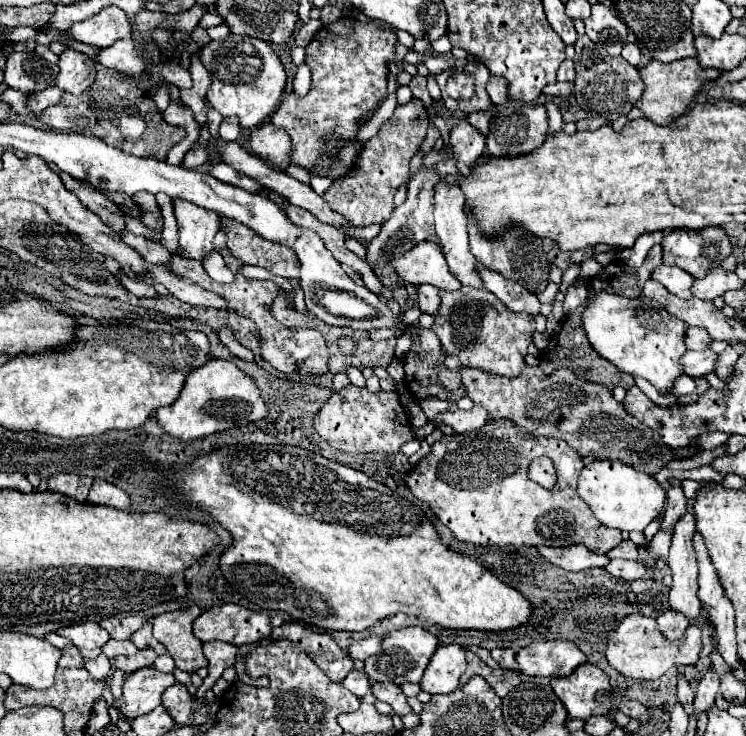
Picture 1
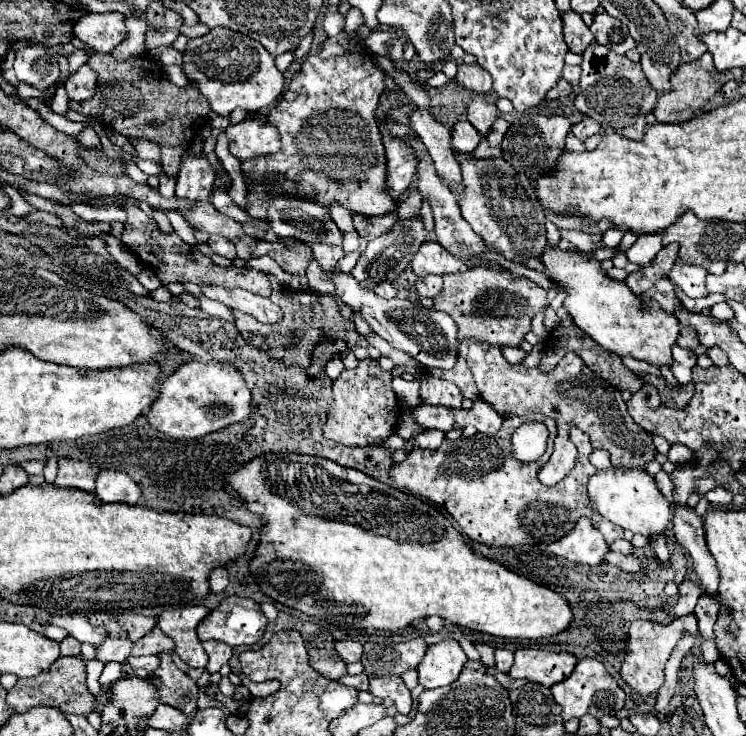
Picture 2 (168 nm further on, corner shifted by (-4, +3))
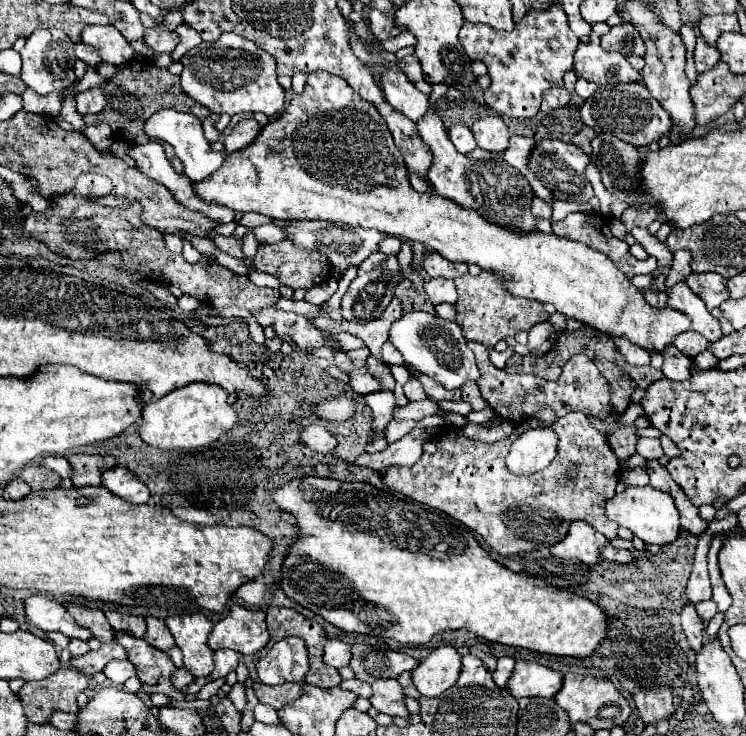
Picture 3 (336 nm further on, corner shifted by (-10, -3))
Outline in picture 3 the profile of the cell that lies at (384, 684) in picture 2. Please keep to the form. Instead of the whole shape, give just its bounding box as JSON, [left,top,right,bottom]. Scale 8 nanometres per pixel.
[370,679,408,719]

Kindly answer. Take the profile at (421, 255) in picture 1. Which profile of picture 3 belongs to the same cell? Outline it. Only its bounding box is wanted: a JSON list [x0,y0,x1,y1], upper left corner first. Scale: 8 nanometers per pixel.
[422,251,468,279]

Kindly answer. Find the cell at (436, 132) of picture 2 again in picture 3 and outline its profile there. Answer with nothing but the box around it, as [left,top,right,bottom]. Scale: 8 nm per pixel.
[378,67,428,121]

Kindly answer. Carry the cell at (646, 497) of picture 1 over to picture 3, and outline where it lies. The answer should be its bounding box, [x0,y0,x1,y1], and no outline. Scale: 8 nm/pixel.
[606,487,680,545]

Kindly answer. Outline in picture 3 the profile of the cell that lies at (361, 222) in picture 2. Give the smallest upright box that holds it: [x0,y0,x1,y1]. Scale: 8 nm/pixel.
[380,237,400,255]

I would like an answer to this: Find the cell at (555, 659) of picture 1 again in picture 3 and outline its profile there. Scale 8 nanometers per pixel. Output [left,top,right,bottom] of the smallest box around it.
[508,661,562,697]

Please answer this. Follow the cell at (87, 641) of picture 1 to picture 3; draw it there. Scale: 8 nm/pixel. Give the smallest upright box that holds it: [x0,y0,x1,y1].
[24,595,90,639]

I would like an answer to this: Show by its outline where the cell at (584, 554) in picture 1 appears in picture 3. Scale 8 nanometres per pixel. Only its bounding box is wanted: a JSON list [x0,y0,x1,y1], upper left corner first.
[550,521,608,565]

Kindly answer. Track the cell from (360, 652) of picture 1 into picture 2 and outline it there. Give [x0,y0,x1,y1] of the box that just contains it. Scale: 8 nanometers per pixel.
[336,641,364,663]

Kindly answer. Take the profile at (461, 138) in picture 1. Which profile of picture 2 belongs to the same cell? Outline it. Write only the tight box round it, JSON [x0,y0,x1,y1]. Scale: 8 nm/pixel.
[450,121,482,155]

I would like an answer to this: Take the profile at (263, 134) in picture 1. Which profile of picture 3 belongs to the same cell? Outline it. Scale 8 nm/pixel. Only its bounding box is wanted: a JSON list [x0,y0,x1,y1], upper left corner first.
[224,119,260,153]

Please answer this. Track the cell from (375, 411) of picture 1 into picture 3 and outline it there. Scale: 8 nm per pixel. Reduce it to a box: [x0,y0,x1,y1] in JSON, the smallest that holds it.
[368,357,396,391]

